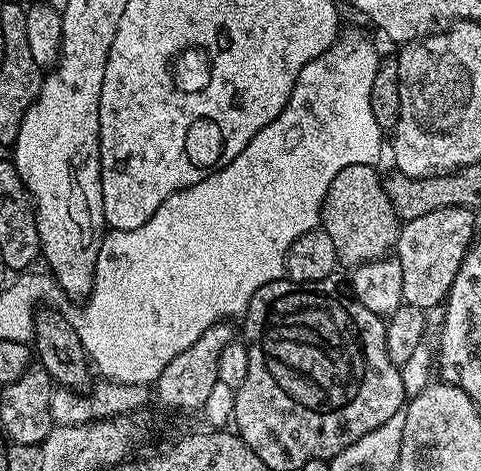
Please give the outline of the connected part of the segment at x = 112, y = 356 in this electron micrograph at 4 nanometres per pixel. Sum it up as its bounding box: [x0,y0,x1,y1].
[73,29,384,386]

